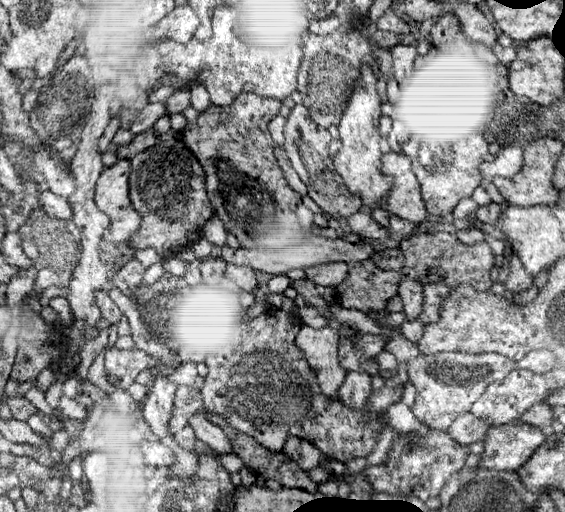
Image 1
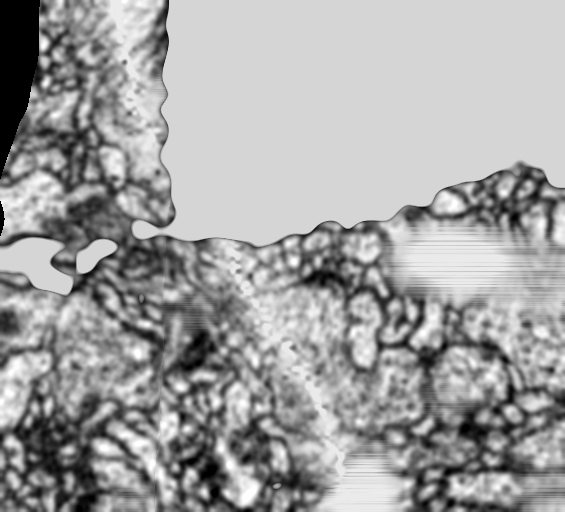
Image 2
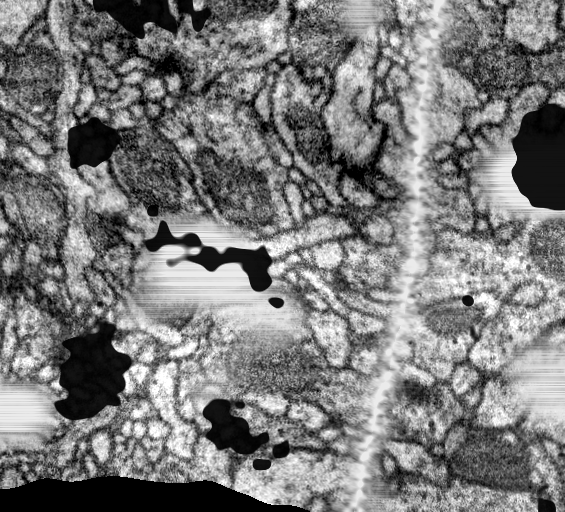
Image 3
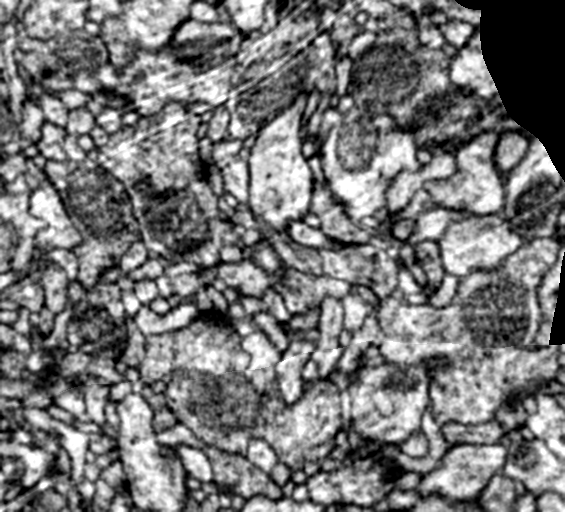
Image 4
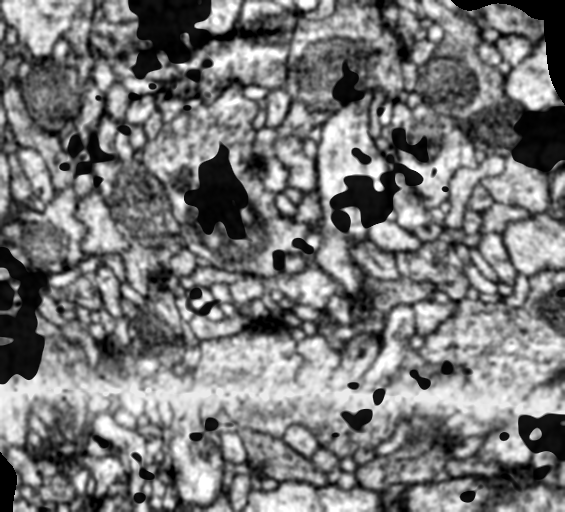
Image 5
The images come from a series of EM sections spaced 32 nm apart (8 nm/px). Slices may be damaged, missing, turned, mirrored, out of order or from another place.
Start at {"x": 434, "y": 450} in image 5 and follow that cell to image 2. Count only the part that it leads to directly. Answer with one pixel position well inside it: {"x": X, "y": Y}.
{"x": 449, "y": 447}

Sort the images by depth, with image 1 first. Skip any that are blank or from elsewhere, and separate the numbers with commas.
1, 3, 4, 5, 2

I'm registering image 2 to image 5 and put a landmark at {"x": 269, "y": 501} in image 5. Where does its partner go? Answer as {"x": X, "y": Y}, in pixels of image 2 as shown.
{"x": 309, "y": 511}

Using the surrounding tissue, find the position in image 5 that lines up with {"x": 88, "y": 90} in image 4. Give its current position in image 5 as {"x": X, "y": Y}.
{"x": 156, "y": 78}

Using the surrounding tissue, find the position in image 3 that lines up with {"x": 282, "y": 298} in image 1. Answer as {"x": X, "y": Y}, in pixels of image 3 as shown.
{"x": 284, "y": 282}

